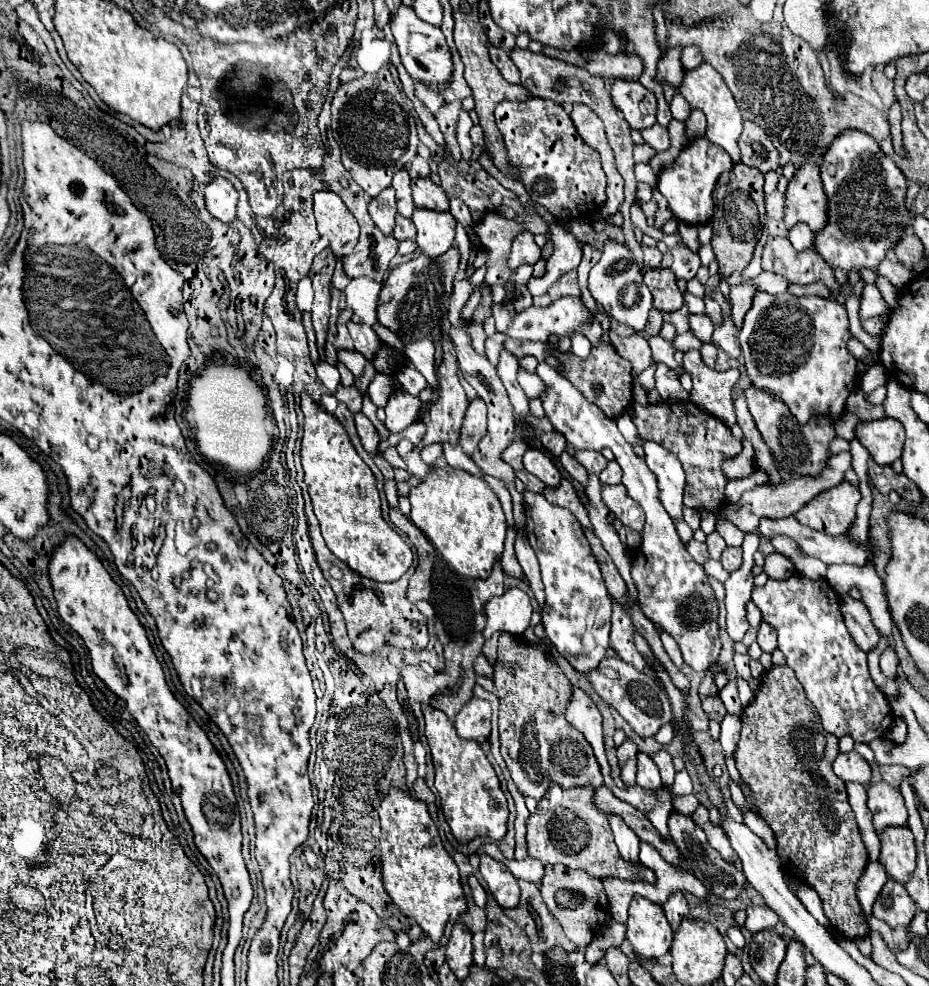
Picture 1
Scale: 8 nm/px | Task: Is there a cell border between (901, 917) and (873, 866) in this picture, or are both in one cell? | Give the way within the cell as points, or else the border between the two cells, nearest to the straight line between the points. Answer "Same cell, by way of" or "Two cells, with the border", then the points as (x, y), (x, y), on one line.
Two cells, with the border (872, 914), (874, 903), (876, 902), (878, 895), (880, 895), (880, 891), (882, 891), (882, 889), (884, 888), (884, 885), (889, 881), (889, 878)

